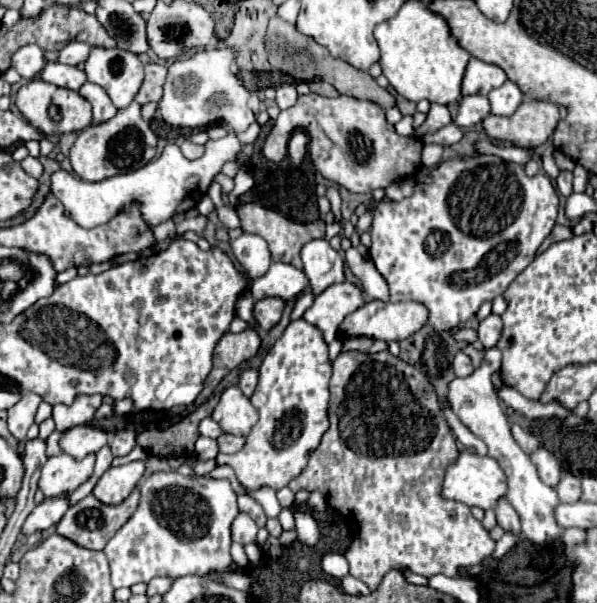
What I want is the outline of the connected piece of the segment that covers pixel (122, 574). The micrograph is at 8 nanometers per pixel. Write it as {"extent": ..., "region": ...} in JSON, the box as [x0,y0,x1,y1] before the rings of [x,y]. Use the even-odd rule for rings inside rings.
{"extent":[104,472,238,586],"region":[[[158,472],[142,482],[140,504],[134,516],[116,532],[106,544],[104,554],[112,570],[112,586],[134,586],[138,582],[148,584],[154,576],[178,578],[186,574],[208,578],[210,572],[230,572],[230,526],[238,516],[236,492],[228,480],[212,480],[206,476],[182,476],[178,472]]]}

